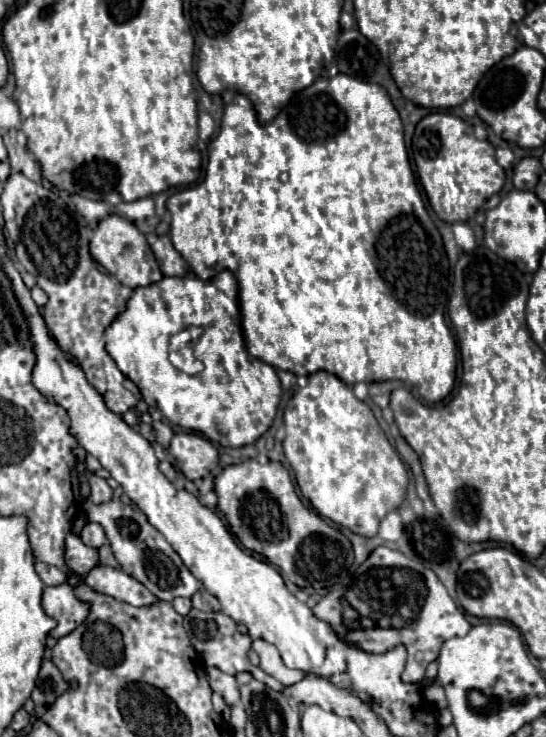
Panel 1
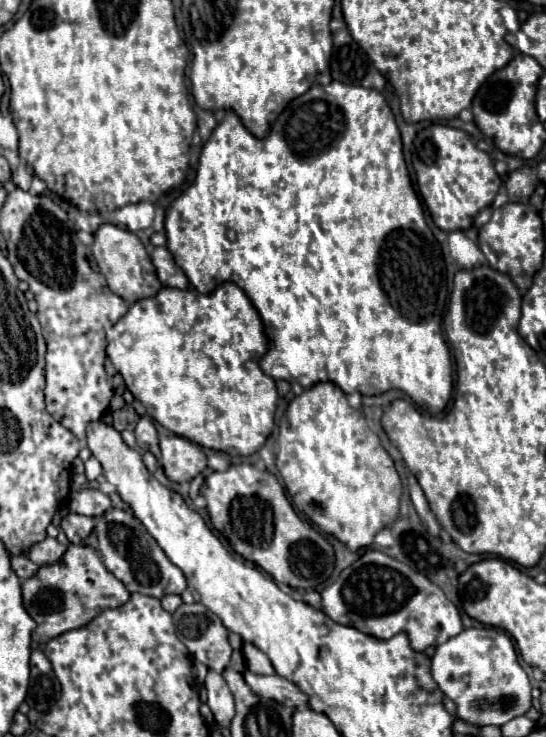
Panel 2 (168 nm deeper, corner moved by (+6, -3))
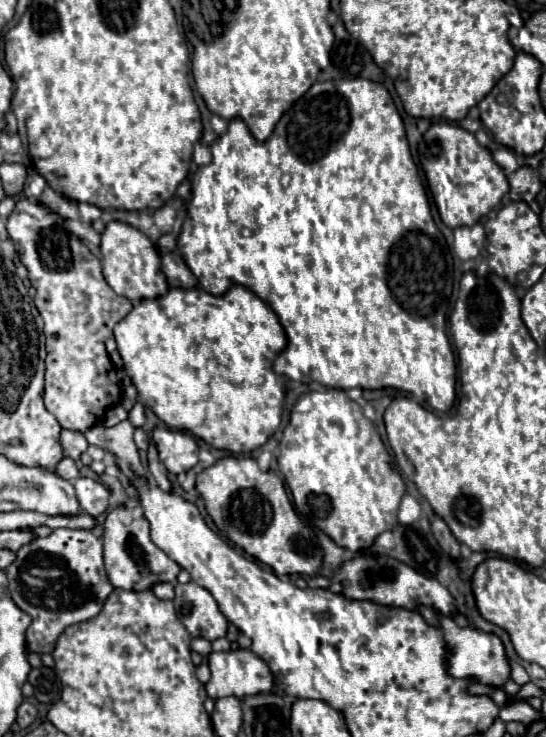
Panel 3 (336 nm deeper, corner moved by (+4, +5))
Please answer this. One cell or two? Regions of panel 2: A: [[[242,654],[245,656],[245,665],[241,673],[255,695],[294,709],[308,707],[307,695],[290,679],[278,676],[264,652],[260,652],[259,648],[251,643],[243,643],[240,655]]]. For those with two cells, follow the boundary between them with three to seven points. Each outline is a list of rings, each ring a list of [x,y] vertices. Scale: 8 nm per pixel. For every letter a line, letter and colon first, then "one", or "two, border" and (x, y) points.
A: two, border (244, 668), (255, 673), (274, 673)

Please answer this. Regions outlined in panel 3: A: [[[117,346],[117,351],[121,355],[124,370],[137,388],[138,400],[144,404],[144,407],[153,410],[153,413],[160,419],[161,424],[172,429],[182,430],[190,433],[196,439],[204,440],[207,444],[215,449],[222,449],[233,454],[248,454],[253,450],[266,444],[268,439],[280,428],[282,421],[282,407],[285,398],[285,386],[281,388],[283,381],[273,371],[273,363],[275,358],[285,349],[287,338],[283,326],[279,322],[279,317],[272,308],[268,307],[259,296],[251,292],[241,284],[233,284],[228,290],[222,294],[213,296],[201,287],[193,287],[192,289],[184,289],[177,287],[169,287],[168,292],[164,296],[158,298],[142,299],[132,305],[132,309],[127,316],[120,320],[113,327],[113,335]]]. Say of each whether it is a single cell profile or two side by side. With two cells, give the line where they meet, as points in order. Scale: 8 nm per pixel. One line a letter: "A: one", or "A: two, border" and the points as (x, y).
A: one

